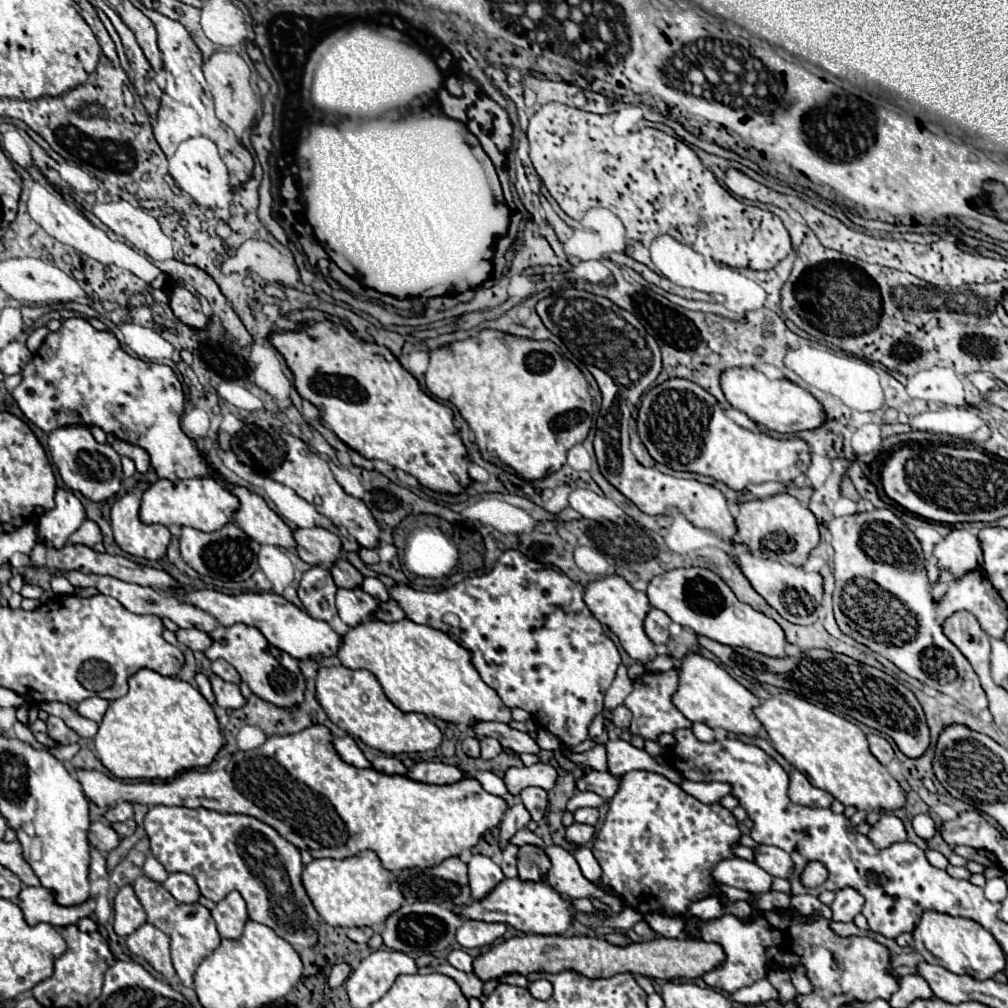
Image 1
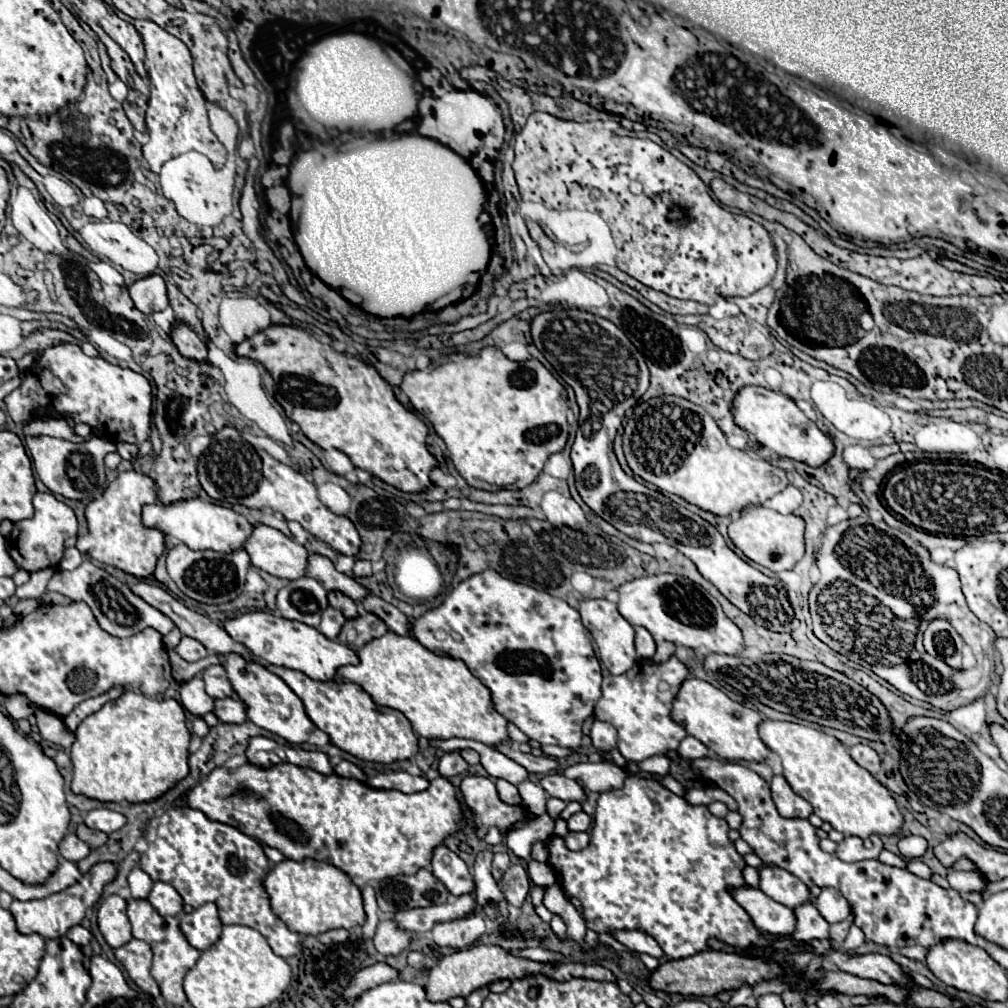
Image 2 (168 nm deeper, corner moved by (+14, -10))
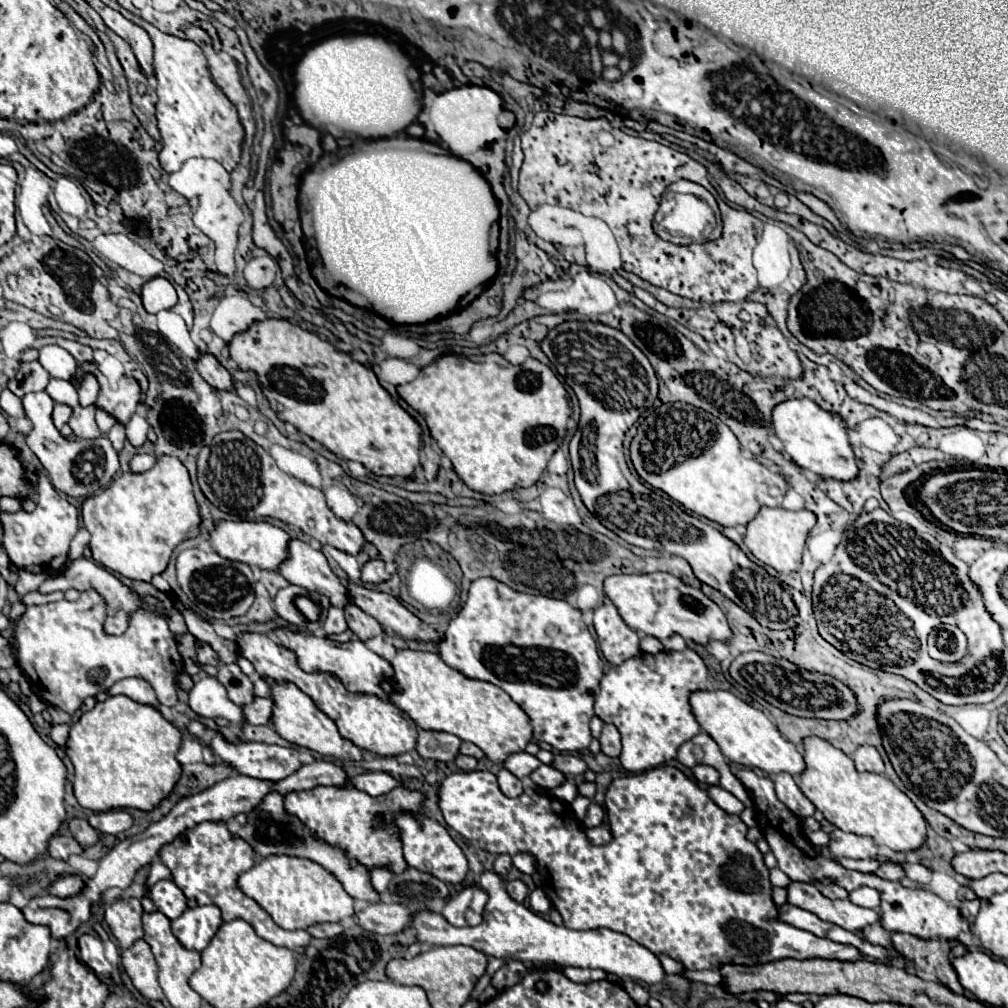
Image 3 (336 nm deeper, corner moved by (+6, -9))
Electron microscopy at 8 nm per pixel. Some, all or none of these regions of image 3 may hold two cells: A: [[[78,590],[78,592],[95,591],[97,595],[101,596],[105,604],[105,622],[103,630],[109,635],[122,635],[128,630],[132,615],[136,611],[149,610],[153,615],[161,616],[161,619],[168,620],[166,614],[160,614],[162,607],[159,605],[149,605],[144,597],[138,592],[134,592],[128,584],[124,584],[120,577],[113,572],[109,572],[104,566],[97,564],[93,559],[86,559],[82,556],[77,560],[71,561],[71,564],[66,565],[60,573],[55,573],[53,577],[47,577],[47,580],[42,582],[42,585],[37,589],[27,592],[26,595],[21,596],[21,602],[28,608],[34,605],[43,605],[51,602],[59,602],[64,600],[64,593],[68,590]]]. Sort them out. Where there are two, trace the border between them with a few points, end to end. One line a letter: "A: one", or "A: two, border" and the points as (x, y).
A: two, border (37, 590), (49, 592), (58, 589), (62, 593)

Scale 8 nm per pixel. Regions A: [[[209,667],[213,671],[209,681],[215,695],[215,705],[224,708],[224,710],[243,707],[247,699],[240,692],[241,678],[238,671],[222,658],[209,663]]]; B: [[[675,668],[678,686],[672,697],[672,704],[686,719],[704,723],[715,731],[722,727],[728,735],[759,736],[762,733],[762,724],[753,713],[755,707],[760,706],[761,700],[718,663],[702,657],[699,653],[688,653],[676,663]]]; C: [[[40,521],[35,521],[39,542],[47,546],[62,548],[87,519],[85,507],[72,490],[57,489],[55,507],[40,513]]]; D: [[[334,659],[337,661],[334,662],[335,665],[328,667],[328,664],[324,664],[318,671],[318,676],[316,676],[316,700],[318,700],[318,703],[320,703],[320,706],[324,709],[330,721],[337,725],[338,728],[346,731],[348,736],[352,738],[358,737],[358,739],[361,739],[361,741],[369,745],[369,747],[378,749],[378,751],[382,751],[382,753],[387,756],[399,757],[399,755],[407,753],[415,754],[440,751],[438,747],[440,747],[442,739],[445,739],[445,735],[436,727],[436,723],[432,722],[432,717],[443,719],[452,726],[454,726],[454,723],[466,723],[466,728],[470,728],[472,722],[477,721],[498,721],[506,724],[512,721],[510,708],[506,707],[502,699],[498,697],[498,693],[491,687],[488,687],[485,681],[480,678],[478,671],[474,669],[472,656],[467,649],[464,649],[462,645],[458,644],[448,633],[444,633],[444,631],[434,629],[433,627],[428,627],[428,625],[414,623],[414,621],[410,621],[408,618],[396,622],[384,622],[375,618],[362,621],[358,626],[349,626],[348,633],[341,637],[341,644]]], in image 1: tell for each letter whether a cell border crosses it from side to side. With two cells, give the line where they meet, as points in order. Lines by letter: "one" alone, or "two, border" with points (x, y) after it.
A: two, border (213, 674), (215, 673), (226, 681), (234, 682), (238, 685)
B: one
C: one
D: two, border (337, 662), (347, 668), (369, 670), (383, 692), (399, 708), (423, 712), (431, 717)

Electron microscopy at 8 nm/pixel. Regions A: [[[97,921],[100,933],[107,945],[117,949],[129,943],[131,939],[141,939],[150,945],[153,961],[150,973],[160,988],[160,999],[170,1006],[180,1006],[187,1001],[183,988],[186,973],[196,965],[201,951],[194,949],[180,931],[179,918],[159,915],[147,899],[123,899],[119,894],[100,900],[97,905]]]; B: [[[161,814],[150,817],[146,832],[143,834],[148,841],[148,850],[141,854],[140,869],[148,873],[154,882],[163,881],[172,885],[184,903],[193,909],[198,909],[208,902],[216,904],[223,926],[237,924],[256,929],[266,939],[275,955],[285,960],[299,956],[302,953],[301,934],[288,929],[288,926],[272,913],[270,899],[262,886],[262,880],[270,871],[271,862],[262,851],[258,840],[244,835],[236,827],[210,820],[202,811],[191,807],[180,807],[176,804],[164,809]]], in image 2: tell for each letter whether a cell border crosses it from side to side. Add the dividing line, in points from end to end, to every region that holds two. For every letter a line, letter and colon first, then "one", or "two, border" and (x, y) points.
A: two, border (127, 900), (126, 916), (133, 937)
B: one

